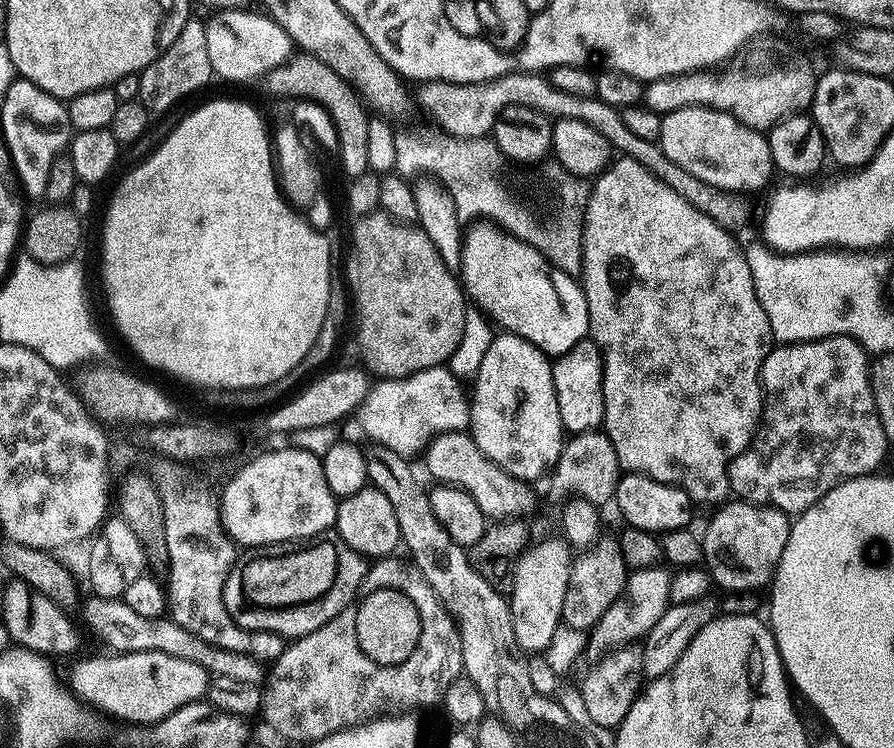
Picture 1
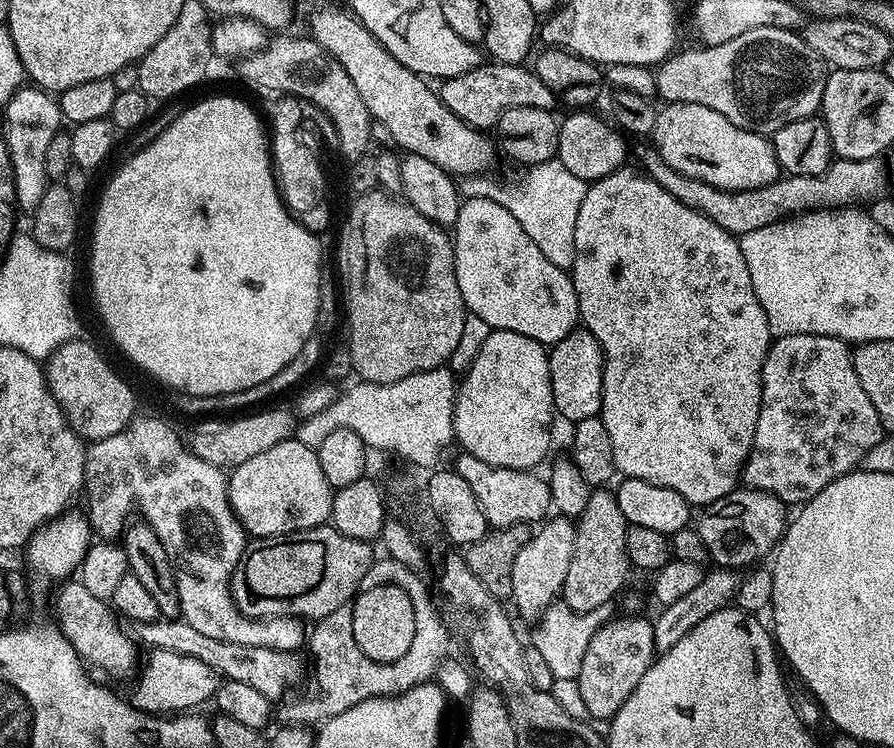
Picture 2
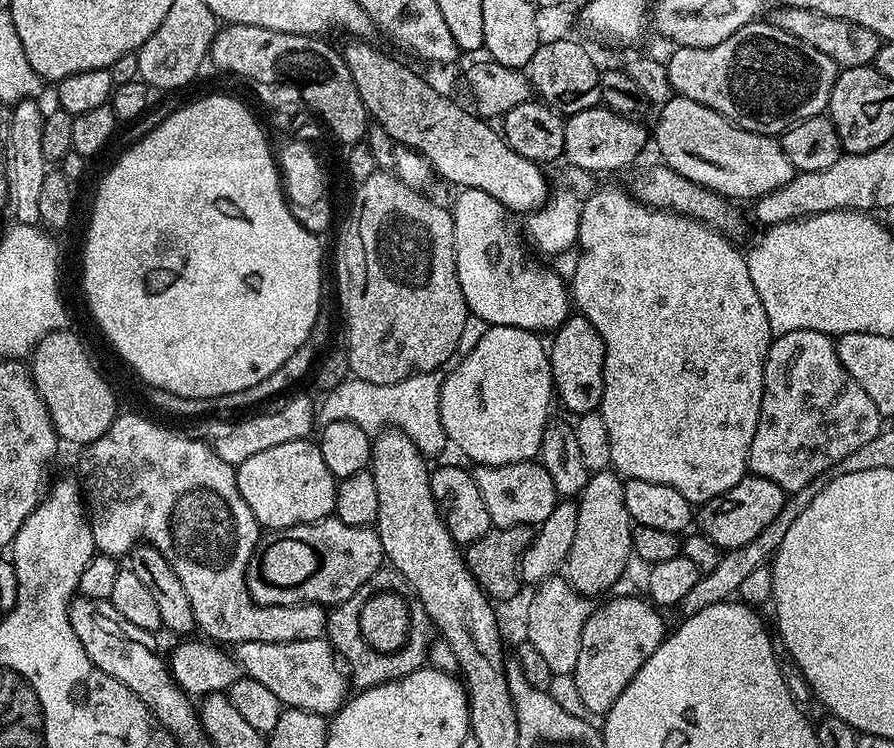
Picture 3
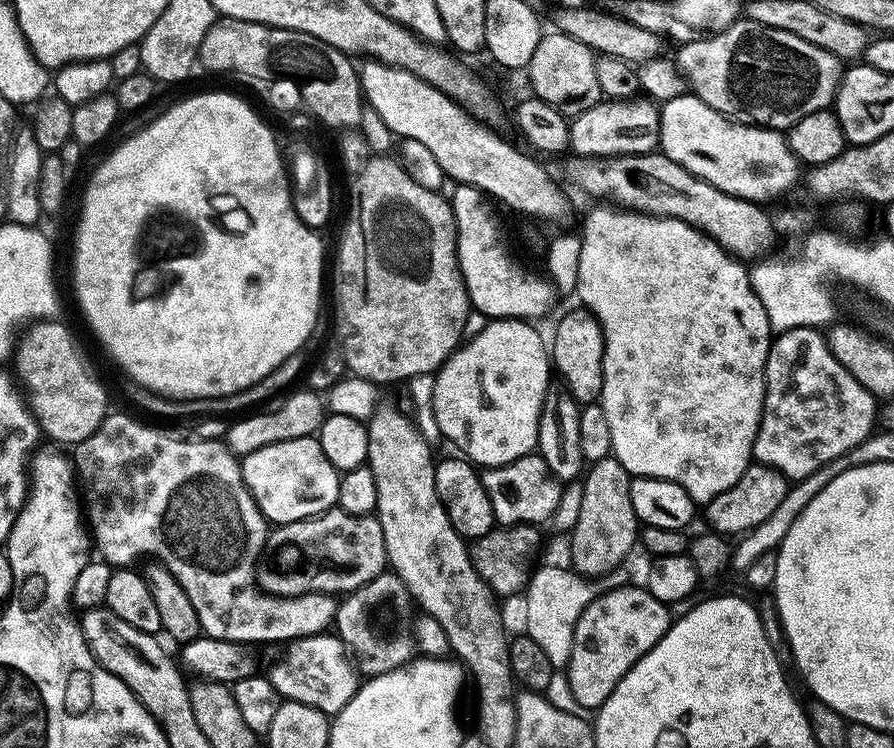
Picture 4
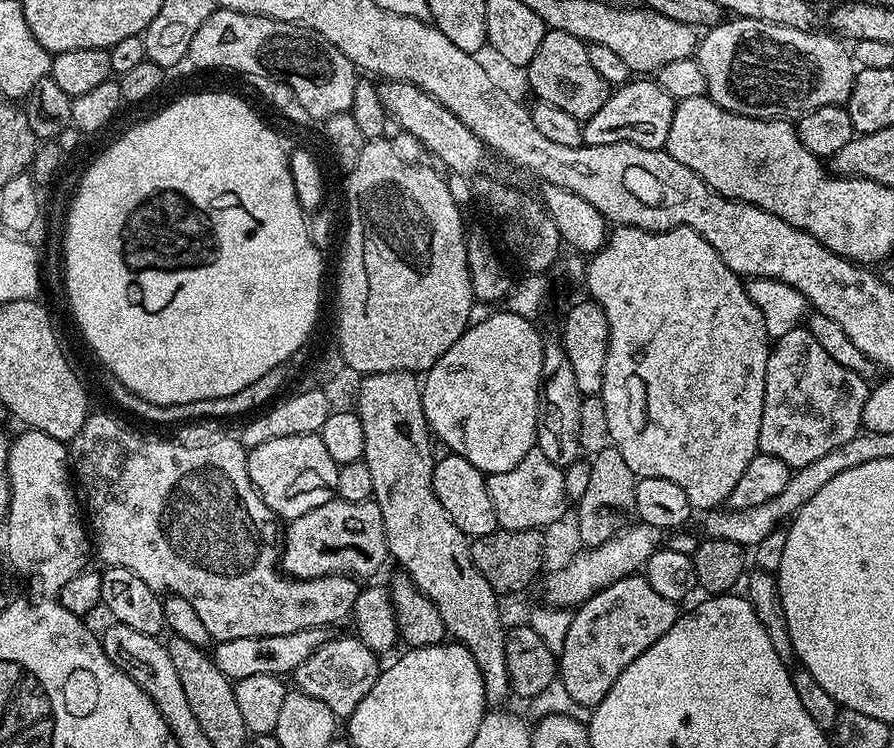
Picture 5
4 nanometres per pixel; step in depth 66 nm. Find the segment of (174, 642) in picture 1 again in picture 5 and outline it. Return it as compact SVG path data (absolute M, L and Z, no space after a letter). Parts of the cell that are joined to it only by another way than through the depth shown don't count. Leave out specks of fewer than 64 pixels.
M349 634L341 640L330 638L306 662L296 668L295 687L302 692L309 692L314 698L326 702L338 718L351 716L352 711L370 694L374 682L380 677L382 664L379 664L377 653L373 652L355 635Z

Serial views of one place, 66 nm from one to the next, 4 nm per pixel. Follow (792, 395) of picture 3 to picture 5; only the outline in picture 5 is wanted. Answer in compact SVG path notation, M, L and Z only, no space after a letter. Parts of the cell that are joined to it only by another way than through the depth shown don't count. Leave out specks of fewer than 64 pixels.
M797 326L786 334L775 337L766 362L766 386L762 398L762 430L758 434L761 452L774 458L782 458L786 466L793 470L809 466L835 447L850 442L861 435L862 410L870 391L869 381L864 380L854 370L838 366L818 342L808 333L807 327Z

